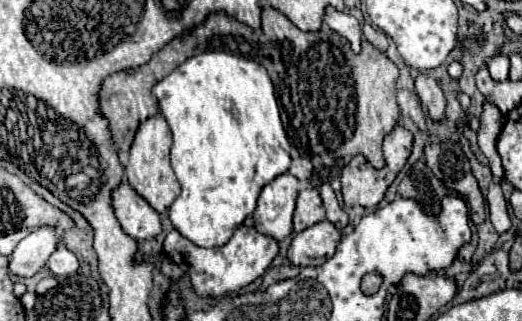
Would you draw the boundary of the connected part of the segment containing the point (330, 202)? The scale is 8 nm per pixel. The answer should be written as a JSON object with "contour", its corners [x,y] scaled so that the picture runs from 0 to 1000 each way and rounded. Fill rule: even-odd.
{"contour":[[[617,573],[613,579],[613,611],[621,623],[621,648],[625,648],[625,679],[651,717],[659,717],[667,704],[667,667],[651,648],[640,592],[632,586],[632,573]]]}

